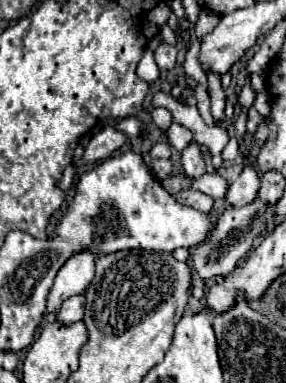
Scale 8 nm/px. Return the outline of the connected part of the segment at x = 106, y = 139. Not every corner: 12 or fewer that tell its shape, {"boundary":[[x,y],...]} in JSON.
{"boundary":[[112,124],[92,136],[76,166],[100,162],[126,142]]}

